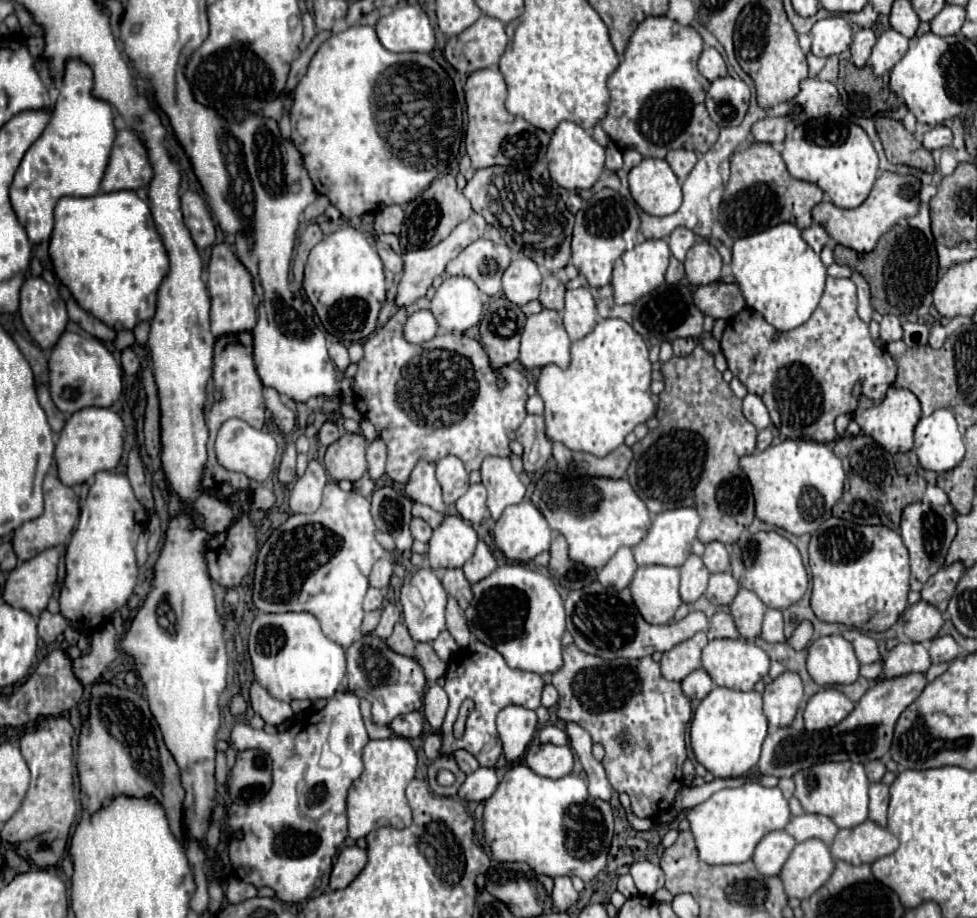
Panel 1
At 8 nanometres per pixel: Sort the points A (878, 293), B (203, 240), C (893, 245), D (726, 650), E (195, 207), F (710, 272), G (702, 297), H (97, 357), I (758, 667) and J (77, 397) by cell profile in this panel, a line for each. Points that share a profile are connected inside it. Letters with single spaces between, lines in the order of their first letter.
A C
B E
D I
F
G
H J

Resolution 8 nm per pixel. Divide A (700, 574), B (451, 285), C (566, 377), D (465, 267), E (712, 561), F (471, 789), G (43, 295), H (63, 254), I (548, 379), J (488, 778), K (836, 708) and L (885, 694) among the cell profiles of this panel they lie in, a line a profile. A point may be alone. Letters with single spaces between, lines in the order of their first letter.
A
B
C I
D
E
F J
G
H
K
L

